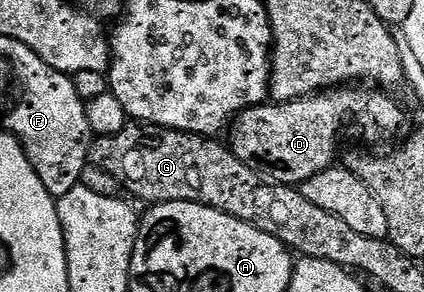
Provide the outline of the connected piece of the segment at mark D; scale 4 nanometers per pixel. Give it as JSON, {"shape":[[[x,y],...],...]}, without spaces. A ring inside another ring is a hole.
{"shape":[[[342,86],[319,92],[316,96],[304,96],[298,100],[257,104],[254,108],[240,112],[234,119],[227,132],[228,147],[233,149],[235,158],[251,166],[251,170],[275,178],[275,182],[299,186],[307,178],[330,168],[336,161],[333,159],[337,156],[337,143],[341,140],[341,131],[344,130],[349,116],[361,127],[362,134],[369,140],[400,130],[401,108],[385,92],[388,91],[378,90],[373,86]]]}

